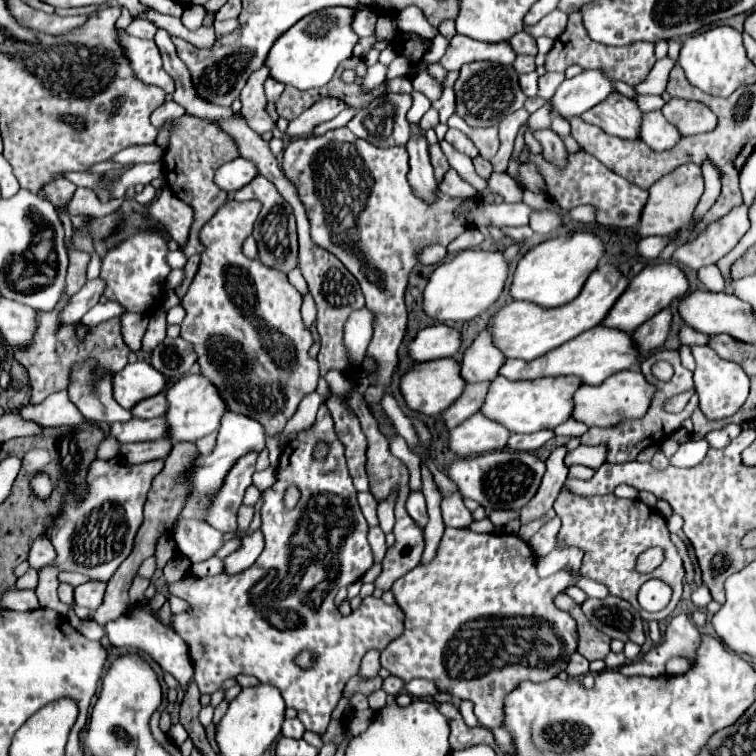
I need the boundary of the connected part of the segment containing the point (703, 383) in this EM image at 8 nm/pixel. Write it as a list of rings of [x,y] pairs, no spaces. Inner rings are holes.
[[[692,346],[692,354],[696,358],[694,384],[700,396],[700,410],[709,420],[720,420],[736,414],[740,406],[748,398],[750,378],[742,372],[742,368],[734,362],[722,360],[710,346]]]

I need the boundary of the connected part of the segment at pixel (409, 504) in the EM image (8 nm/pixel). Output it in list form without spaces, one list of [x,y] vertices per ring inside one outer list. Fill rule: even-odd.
[[[412,490],[408,500],[406,500],[406,510],[408,514],[424,528],[428,522],[428,512],[426,512],[426,498],[420,490]]]

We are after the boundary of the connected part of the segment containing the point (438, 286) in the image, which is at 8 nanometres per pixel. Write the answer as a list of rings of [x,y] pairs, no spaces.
[[[464,250],[454,258],[444,260],[430,276],[428,286],[424,290],[424,312],[430,318],[440,322],[464,322],[480,316],[488,310],[502,294],[508,280],[510,264],[504,258],[502,250]]]

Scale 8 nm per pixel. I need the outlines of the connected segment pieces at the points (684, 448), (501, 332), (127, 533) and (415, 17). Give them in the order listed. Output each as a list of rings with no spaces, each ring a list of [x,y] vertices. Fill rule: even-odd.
[[[700,438],[700,440],[688,440],[688,442],[680,444],[678,452],[670,458],[670,464],[676,466],[676,468],[692,468],[698,462],[702,462],[702,458],[706,456],[708,448],[710,446],[708,446],[708,442],[704,438]]]
[[[600,264],[590,274],[590,280],[586,280],[586,288],[582,288],[580,296],[570,304],[558,308],[542,308],[530,302],[510,302],[504,308],[500,308],[496,316],[490,320],[494,342],[504,352],[506,358],[522,358],[526,362],[540,358],[546,352],[576,338],[578,334],[602,324],[602,320],[608,316],[608,312],[612,310],[612,306],[624,294],[626,288],[628,278],[616,266]]]
[[[116,456],[112,460],[94,460],[88,476],[88,496],[84,496],[82,502],[70,500],[70,504],[66,504],[70,512],[66,512],[62,520],[54,520],[50,532],[46,532],[58,552],[58,568],[46,568],[40,572],[40,584],[36,588],[40,608],[54,610],[60,616],[66,616],[73,608],[73,604],[65,605],[56,596],[58,572],[62,570],[80,572],[98,582],[110,580],[116,568],[132,552],[134,536],[142,524],[142,508],[150,484],[162,468],[164,460],[152,460],[146,464],[130,464],[124,456]]]
[[[408,6],[402,12],[394,14],[392,24],[394,24],[396,32],[414,32],[414,34],[426,38],[426,40],[432,40],[438,34],[438,30],[428,24],[422,10],[416,8],[416,6]]]

